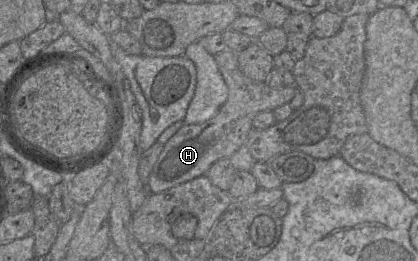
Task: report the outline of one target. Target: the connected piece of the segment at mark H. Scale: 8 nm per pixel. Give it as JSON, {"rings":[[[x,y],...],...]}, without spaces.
{"rings":[[[229,48],[214,57],[228,87],[227,100],[214,117],[203,123],[184,124],[164,144],[147,182],[148,193],[160,193],[206,175],[214,162],[222,158],[230,158],[245,145],[248,134],[253,128],[253,119],[258,113],[274,111],[280,106],[290,103],[296,94],[296,85],[275,89],[266,82],[254,81],[245,76],[239,68],[237,53]]]}

